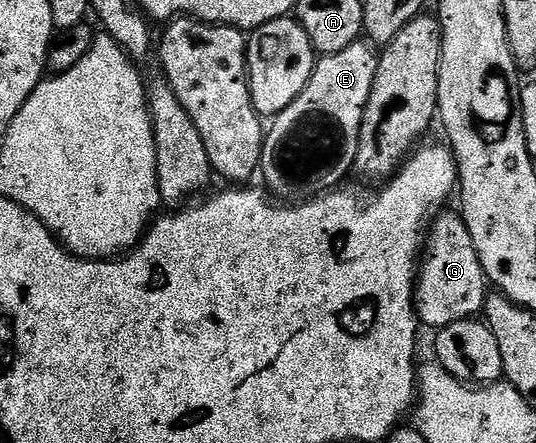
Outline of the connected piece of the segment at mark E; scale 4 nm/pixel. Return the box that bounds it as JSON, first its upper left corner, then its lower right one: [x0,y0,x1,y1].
[259,41,380,205]

